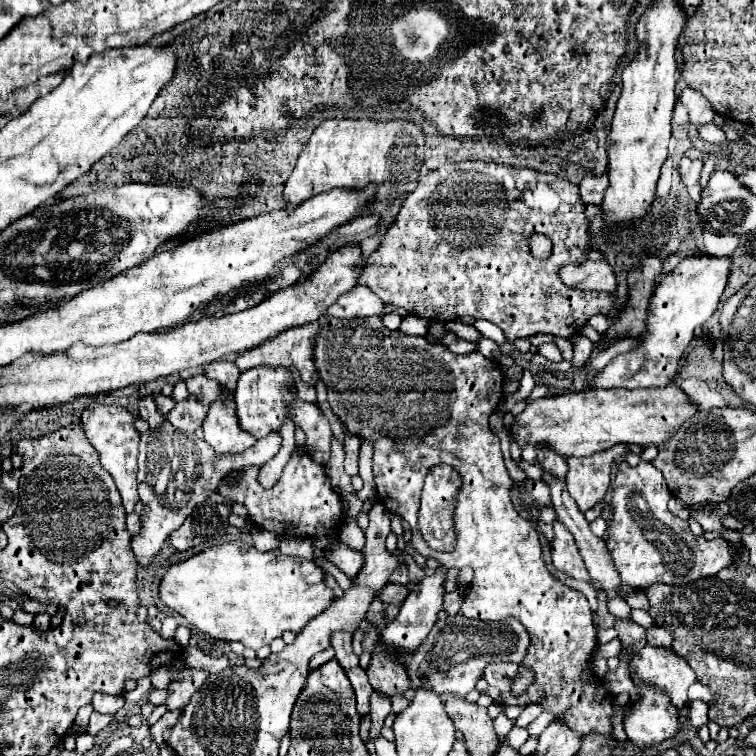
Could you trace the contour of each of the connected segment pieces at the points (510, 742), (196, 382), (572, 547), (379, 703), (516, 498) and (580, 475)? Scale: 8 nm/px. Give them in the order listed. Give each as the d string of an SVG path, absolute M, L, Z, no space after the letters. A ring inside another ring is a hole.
M513 727L511 731L504 737L503 744L518 750L528 739L526 728Z
M204 374L190 376L186 380L186 386L188 386L188 392L200 396L200 400L204 400L204 404L212 404L218 396L218 382L206 378Z
M558 520L552 526L554 526L554 538L552 538L550 546L552 546L554 566L578 580L590 580L590 574L584 568L584 560L580 560L580 552L576 548L576 542L572 540L570 532Z
M372 692L370 698L370 716L372 716L372 728L370 728L370 738L380 736L380 730L384 726L384 718L392 712L392 704L390 698L380 694L380 692Z
M516 480L512 490L512 504L516 508L516 512L526 518L526 520L542 520L552 524L556 520L556 514L552 512L552 504L548 500L550 492L548 486L540 480ZM520 484L526 484L520 488Z
M592 456L566 460L566 486L582 512L604 500L604 494L612 480L614 458L616 456Z

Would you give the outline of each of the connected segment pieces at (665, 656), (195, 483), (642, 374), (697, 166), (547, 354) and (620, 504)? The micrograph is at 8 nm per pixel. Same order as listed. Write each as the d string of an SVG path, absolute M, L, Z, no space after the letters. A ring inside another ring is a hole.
M648 644L636 658L636 676L664 688L678 710L688 704L688 688L696 682L694 670L674 650Z
M164 420L158 428L148 430L140 436L140 456L138 456L138 492L144 502L142 510L142 532L132 538L132 552L138 564L148 566L154 554L162 548L172 530L180 528L182 522L190 516L190 512L202 504L212 492L216 492L222 476L232 472L234 468L244 466L262 466L280 450L282 438L278 432L268 434L262 440L240 454L216 454L206 440L200 440L196 434L186 434L176 428L168 420Z
M694 254L666 274L650 300L646 334L640 348L614 358L590 384L590 388L652 388L668 386L678 374L678 362L694 338L694 330L710 320L730 278L732 258Z
M682 158L680 160L680 176L682 176L682 182L686 186L696 186L698 180L700 180L700 172L702 172L702 160L692 160L692 158Z
M544 343L538 347L538 353L552 362L561 362L563 360L561 351L554 343Z
M622 462L612 482L612 518L608 520L606 548L614 560L622 584L640 590L654 582L688 584L716 576L732 564L734 548L724 538L706 540L694 536L686 520L680 520L668 510L672 494L664 484L662 472L650 462L640 462L636 468Z

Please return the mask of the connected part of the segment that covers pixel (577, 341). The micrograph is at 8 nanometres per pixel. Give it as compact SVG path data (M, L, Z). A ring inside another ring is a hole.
M578 334L574 338L574 358L572 358L572 362L574 362L576 368L582 368L586 364L586 360L590 358L592 348L594 348L594 344L584 334Z

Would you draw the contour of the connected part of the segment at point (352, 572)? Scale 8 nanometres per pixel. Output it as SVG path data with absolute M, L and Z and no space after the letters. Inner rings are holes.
M338 544L336 548L332 548L330 552L326 552L326 558L336 564L348 578L354 578L358 576L358 572L362 570L364 566L364 558L360 552L344 546L344 544Z

